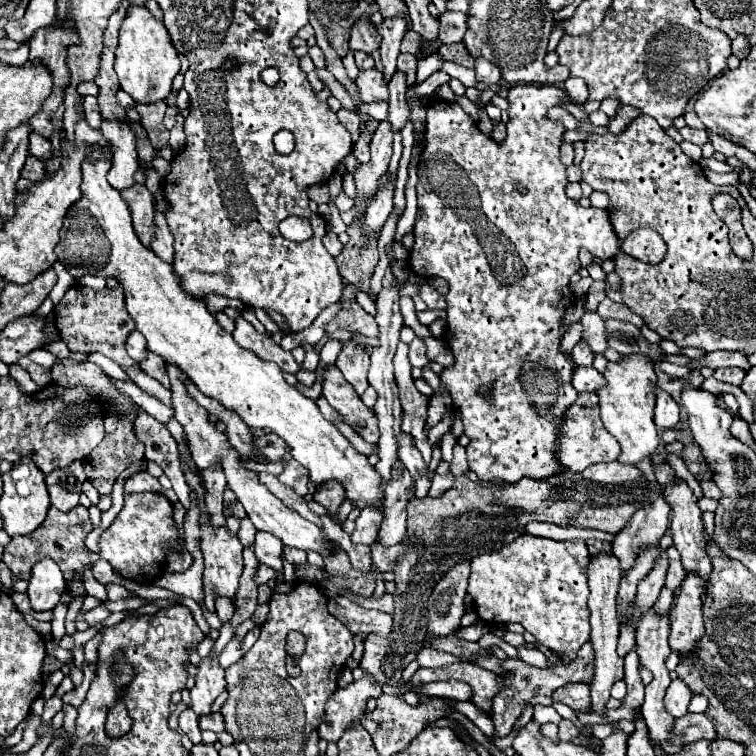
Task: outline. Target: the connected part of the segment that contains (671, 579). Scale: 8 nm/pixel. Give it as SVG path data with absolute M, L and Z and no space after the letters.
M669 548L669 572L667 572L667 582L665 586L671 588L671 590L677 590L683 582L683 578L687 576L683 564L681 564L681 556L677 552L677 548Z

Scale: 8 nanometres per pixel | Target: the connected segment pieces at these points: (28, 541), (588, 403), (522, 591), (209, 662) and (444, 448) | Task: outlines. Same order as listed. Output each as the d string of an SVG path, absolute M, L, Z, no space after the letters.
M51 506L45 522L35 532L27 534L27 536L13 536L11 538L11 542L5 546L3 562L9 566L13 576L17 576L21 580L29 580L33 564L37 564L41 558L49 556L59 564L67 582L71 582L75 576L83 578L83 570L87 566L93 566L93 562L89 560L89 550L85 546L85 538L91 530L93 530L93 524L89 520L87 508L77 506L69 514L65 514L65 512L59 512L57 508Z
M595 392L579 394L577 400L563 414L563 424L555 432L557 436L557 460L571 472L583 472L597 462L613 462L619 456L617 440L607 432L599 418L599 400Z
M523 534L517 542L473 560L467 592L473 596L481 620L493 626L519 622L537 642L561 652L563 662L571 662L577 650L589 642L587 566L585 542L555 542Z
M209 654L197 666L195 686L191 690L193 710L197 714L209 714L213 700L225 690L225 670L219 666L215 654Z
M450 432L445 433L441 438L440 447L442 452L442 459L448 463L450 463L453 459L453 447L456 442L457 440Z

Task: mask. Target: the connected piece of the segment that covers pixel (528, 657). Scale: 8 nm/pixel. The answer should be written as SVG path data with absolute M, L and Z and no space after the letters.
M524 646L518 647L518 657L529 665L546 668L549 662L547 657L538 649L528 649Z

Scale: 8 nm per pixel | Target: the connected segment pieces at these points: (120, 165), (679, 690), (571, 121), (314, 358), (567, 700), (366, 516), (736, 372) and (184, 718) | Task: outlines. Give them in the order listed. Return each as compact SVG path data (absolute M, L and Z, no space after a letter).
M101 120L101 132L113 146L113 166L107 174L109 184L115 190L125 190L133 184L133 174L137 172L137 150L135 150L135 132L129 130L129 124L119 120Z
M673 680L671 686L667 688L667 694L665 694L665 710L673 718L685 716L691 696L693 694L689 692L689 688L685 688L685 684L681 684L681 680Z
M555 106L550 108L548 116L550 120L553 120L553 122L560 122L568 130L575 130L577 128L577 119L562 107Z
M303 344L303 348L305 348L305 362L303 362L303 368L307 368L307 370L311 370L311 372L315 372L315 368L317 368L317 364L319 364L319 354L317 354L317 350L313 348L313 344Z
M567 684L565 688L557 688L553 700L571 706L577 712L591 712L589 684Z
M363 508L359 518L355 520L355 532L351 534L351 542L371 546L375 542L381 520L383 520L381 508Z
M717 368L713 376L717 380L721 380L721 382L727 382L727 384L733 384L733 386L741 386L745 374L747 372L741 370L741 368Z
M185 710L179 716L179 728L191 738L193 744L201 742L201 728L199 728L199 716L193 710Z

